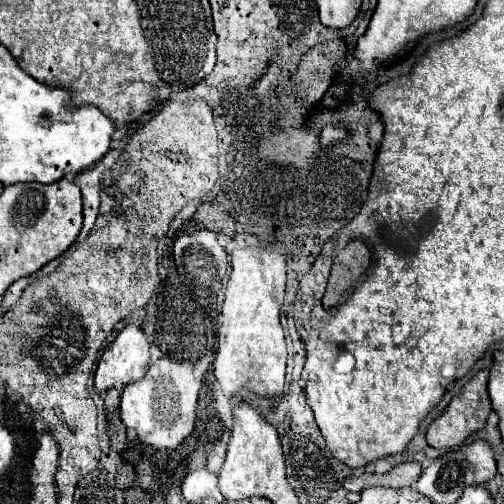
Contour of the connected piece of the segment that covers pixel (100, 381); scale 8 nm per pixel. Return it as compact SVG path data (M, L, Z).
M129 323L125 329L119 331L115 341L101 355L101 361L99 361L97 371L95 371L95 389L99 393L103 393L109 387L129 385L147 373L147 365L149 365L149 341L139 325Z

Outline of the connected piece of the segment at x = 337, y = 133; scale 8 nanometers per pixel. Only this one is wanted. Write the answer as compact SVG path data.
M325 125L325 129L321 131L321 137L323 137L323 145L329 145L329 143L337 143L337 141L343 141L345 139L345 129L341 125Z

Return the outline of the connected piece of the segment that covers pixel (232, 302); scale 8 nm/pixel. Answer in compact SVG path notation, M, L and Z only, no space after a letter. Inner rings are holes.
M271 241L255 249L237 249L231 253L231 275L219 325L221 339L213 363L215 377L227 397L233 397L237 391L241 391L241 387L267 397L283 391L287 351L279 313L285 297L285 267L287 249L281 241ZM229 351L243 353L233 355Z

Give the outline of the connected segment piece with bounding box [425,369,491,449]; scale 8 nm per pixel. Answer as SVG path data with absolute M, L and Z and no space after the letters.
M481 369L477 371L461 389L459 395L453 397L453 401L449 403L449 407L445 409L445 413L435 419L429 427L427 427L427 443L435 449L445 449L445 447L457 447L461 445L473 431L481 429L485 425L487 415L491 413L491 403L489 403L489 393L487 393L487 383L489 383L489 369Z

